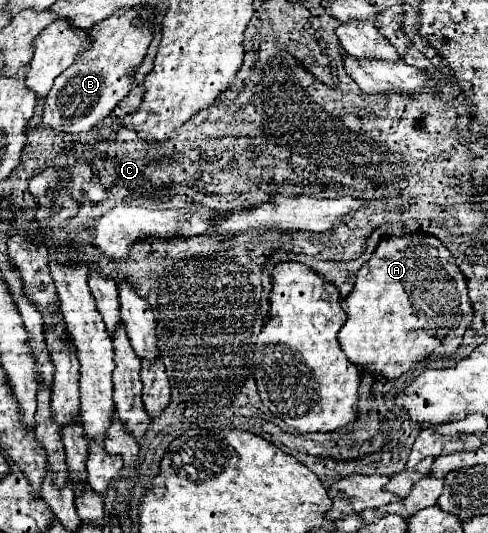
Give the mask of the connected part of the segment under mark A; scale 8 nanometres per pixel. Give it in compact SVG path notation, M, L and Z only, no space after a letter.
M432 234L386 236L372 258L358 270L352 292L344 298L348 320L338 332L346 356L362 370L398 378L432 352L450 356L458 350L472 322L466 278L450 250Z

